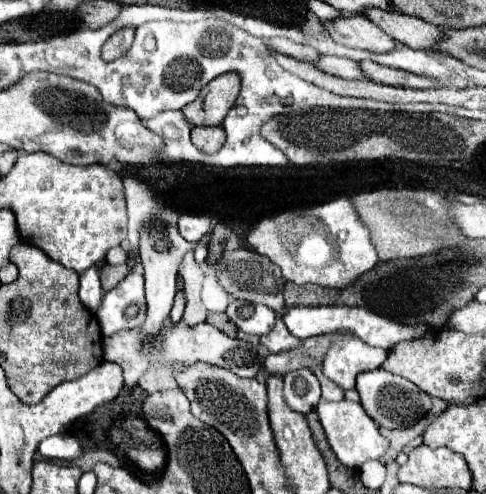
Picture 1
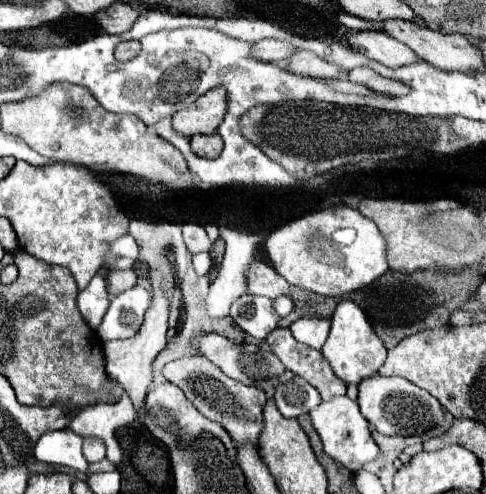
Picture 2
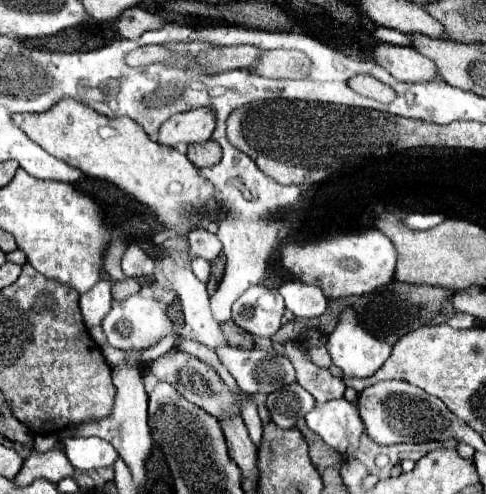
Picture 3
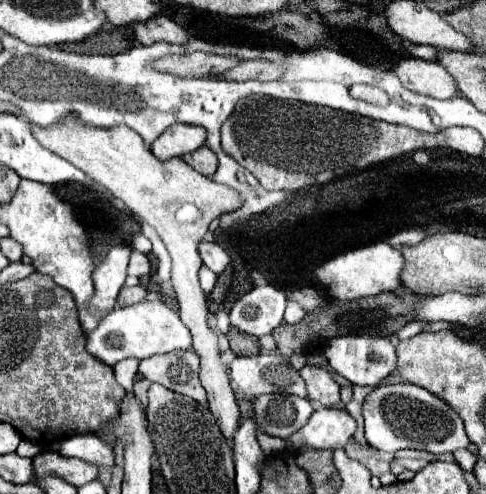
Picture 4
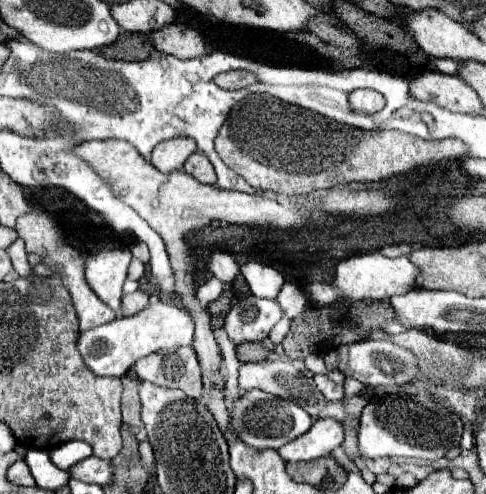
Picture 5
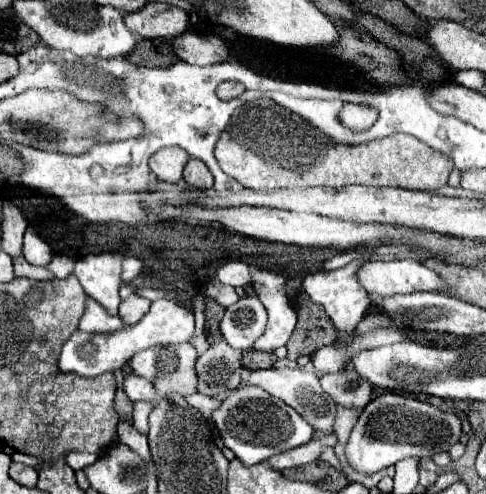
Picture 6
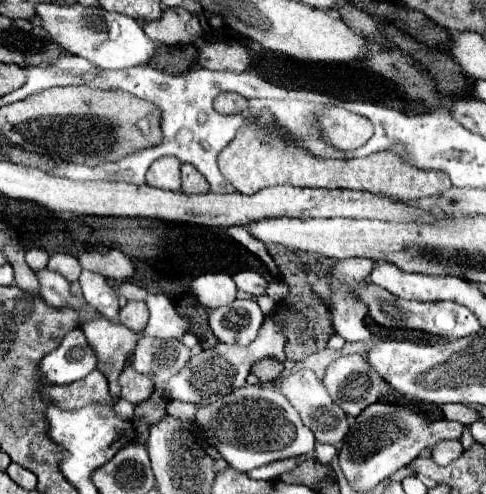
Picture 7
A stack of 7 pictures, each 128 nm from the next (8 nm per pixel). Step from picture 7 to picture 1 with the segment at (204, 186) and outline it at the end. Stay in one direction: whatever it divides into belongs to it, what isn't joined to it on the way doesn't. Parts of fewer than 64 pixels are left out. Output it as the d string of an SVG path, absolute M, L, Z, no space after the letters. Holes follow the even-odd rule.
M194 126L192 128L192 142L196 144L198 150L210 154L218 152L224 144L224 128L222 126Z

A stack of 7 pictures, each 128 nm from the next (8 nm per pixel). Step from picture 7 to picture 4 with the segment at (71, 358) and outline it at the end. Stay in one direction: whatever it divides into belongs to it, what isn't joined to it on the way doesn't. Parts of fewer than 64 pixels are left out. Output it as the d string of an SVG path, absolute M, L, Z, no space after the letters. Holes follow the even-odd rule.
M142 300L128 308L114 308L102 318L98 328L88 334L86 348L100 362L114 366L124 358L148 358L154 354L166 354L172 350L192 350L192 336L180 316L164 302Z

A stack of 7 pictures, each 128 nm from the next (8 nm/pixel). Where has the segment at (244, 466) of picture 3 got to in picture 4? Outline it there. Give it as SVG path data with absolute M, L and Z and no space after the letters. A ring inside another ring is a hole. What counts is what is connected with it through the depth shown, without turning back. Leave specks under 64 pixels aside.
M66 114L58 124L52 124L48 128L30 124L30 130L44 148L78 166L94 182L102 184L110 194L120 198L136 216L146 220L166 244L174 262L172 284L178 294L180 318L194 338L194 352L200 356L200 382L208 392L210 412L214 414L226 440L232 440L238 428L240 410L230 388L228 368L220 362L216 334L208 328L206 294L202 292L198 282L198 270L202 266L202 260L196 254L196 250L198 242L208 232L208 224L214 218L240 208L242 202L238 192L198 174L182 158L172 158L164 162L156 160L156 156L152 156L150 146L144 144L144 140L140 140L138 132L124 124L112 128L96 128L82 124L76 114Z

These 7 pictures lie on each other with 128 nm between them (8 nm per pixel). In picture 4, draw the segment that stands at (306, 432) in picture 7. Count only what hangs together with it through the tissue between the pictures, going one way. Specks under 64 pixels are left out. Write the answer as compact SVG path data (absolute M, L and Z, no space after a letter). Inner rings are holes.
M264 394L254 400L254 412L264 432L286 440L308 422L314 406L308 398L294 394Z

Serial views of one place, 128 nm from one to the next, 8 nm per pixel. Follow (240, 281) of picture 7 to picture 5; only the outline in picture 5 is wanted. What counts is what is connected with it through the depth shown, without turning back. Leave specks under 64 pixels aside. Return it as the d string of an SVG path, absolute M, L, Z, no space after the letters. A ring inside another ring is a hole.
M212 252L212 256L208 258L208 270L220 278L222 282L232 282L234 276L240 272L240 266L236 264L236 260L226 254L226 252Z

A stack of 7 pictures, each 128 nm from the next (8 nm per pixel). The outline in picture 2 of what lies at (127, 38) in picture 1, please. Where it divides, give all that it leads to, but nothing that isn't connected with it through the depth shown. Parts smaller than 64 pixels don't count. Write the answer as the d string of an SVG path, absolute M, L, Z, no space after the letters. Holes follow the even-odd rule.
M124 40L116 46L114 56L116 56L116 60L126 62L126 60L132 60L138 52L140 52L140 42L138 40Z

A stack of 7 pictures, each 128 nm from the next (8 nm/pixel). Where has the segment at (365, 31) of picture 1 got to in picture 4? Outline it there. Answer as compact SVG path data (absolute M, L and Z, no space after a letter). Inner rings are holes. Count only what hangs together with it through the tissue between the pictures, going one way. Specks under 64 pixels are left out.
M412 56L400 58L394 64L394 74L408 90L414 90L418 94L440 100L448 100L456 94L456 82L438 62L428 62Z

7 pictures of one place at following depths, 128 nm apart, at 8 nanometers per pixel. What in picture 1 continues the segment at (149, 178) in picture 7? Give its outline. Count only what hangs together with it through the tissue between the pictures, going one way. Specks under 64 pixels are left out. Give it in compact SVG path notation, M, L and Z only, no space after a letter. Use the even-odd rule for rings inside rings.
M226 72L200 90L200 96L182 108L192 126L220 126L240 92L240 76Z

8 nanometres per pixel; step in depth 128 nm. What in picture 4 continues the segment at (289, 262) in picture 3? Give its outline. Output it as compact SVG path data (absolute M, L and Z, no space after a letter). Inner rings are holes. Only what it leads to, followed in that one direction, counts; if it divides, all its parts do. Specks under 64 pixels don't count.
M378 240L368 246L360 246L360 248L336 254L334 258L316 266L314 276L316 280L320 280L328 296L338 298L338 300L358 300L364 296L374 296L380 292L392 292L400 288L402 268L404 268L402 252L392 248L386 240Z

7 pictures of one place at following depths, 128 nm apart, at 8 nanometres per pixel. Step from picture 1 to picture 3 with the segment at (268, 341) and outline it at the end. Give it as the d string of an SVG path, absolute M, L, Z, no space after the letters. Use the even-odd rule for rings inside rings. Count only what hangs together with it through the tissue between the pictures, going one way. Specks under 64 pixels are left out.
M284 342L284 356L292 362L296 368L296 380L300 386L304 386L316 402L328 402L334 398L342 398L346 384L342 378L336 378L330 374L328 368L320 368L314 362L310 362L306 348L300 342Z

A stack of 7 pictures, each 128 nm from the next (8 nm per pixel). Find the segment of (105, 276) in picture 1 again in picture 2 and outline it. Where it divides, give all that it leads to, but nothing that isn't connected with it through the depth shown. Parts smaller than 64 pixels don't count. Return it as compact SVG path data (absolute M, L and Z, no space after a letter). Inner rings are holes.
M110 270L106 284L108 284L108 292L116 296L136 284L136 272L134 270Z

